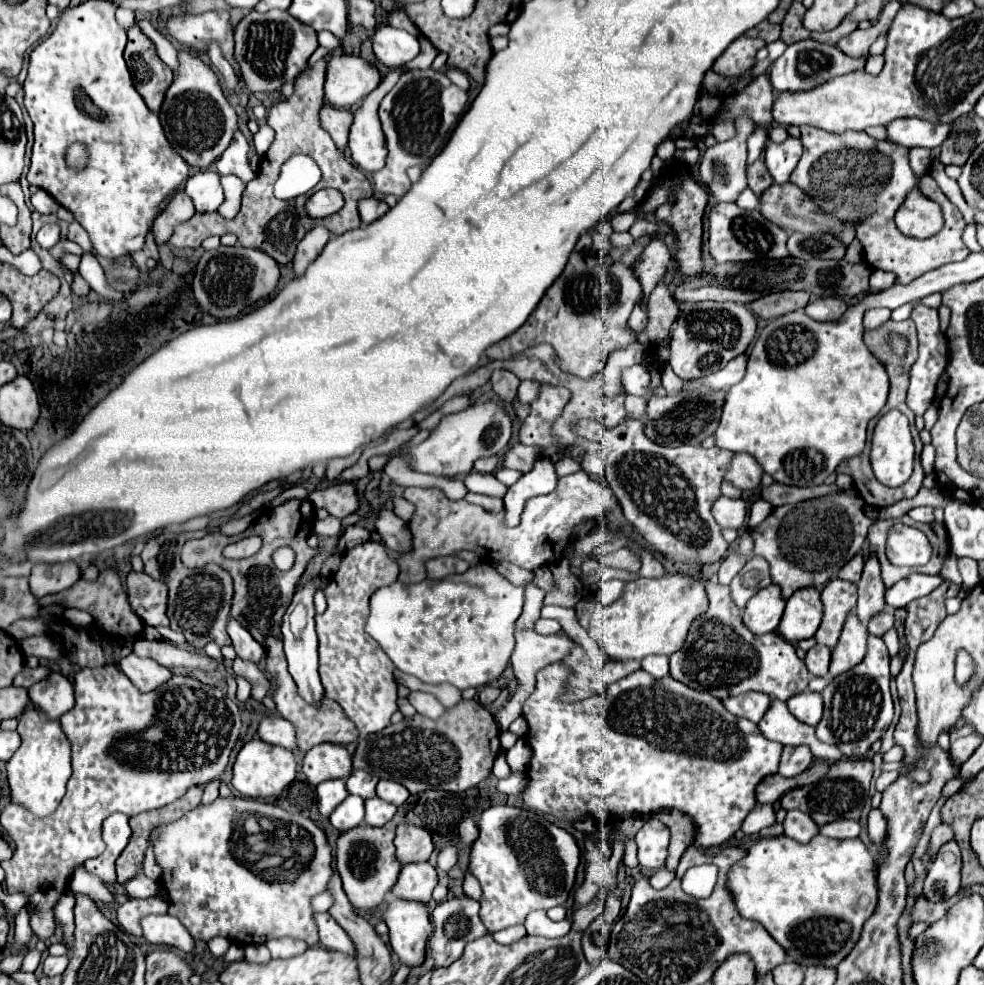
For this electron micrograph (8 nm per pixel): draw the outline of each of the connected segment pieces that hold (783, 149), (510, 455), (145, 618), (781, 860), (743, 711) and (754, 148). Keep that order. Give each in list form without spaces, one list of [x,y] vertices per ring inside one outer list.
[[[790,136],[782,144],[768,142],[764,148],[764,162],[776,184],[788,182],[788,176],[798,164],[800,156],[802,156],[802,144],[798,138],[790,138]]]
[[[516,444],[502,458],[502,466],[514,468],[514,470],[520,470],[522,474],[526,474],[526,472],[532,470],[532,464],[538,458],[542,458],[542,450],[540,448],[530,448],[530,446],[524,446],[524,444]]]
[[[144,572],[128,574],[128,600],[132,610],[148,626],[168,626],[166,606],[168,606],[168,588],[164,582],[150,578]]]
[[[818,834],[808,844],[798,844],[786,836],[762,838],[748,850],[746,858],[732,866],[728,872],[728,888],[738,912],[748,920],[760,922],[786,950],[786,960],[800,966],[836,968],[858,942],[864,922],[878,904],[876,862],[860,838],[832,840]]]
[[[744,692],[740,696],[732,696],[722,700],[724,708],[728,712],[732,712],[734,716],[742,716],[748,718],[752,722],[760,722],[760,718],[764,716],[764,712],[770,706],[770,696],[768,694],[760,694],[760,692]]]
[[[756,128],[752,132],[752,136],[746,142],[748,144],[748,162],[754,162],[760,156],[760,152],[762,152],[762,148],[766,144],[766,138],[768,138],[768,134],[766,134],[764,128]]]

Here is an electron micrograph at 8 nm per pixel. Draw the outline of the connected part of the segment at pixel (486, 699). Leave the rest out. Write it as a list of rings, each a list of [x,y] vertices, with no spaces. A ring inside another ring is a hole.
[[[488,684],[488,686],[484,686],[484,688],[478,692],[478,702],[480,702],[482,706],[488,706],[488,704],[492,704],[492,702],[500,696],[500,692],[502,692],[500,688]]]

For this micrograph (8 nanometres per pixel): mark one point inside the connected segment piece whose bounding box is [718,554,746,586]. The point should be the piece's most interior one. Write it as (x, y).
(733, 564)

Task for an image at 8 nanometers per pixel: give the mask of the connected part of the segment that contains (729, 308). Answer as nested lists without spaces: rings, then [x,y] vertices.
[[[698,302],[680,306],[670,338],[670,366],[680,378],[702,378],[746,352],[756,334],[756,316],[736,302]]]

